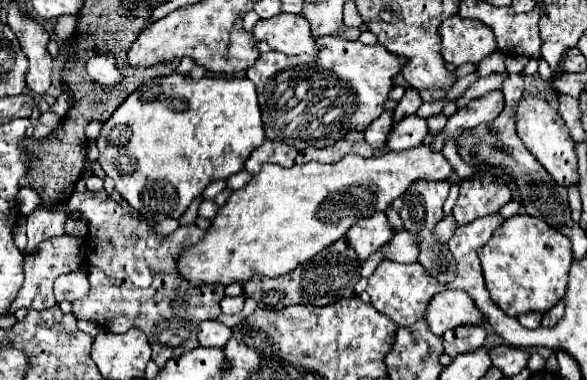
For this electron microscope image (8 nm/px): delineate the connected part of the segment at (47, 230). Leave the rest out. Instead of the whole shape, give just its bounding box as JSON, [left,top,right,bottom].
[21,210,67,256]

